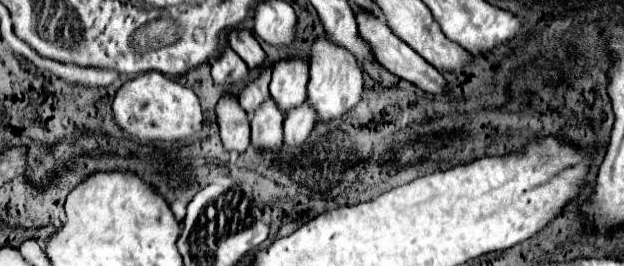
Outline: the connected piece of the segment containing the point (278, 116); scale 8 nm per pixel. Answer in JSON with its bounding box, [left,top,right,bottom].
[251,100,283,152]

